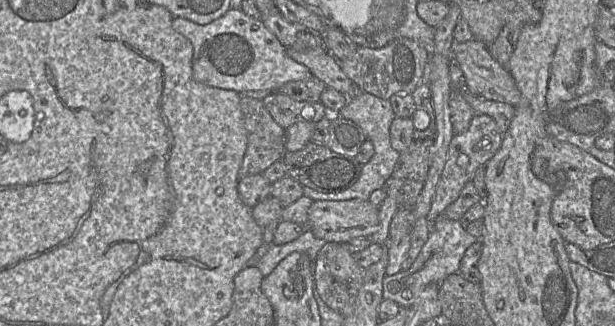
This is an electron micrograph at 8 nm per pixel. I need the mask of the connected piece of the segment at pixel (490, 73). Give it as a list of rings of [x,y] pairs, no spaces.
[[[477,39],[455,43],[452,58],[462,69],[466,90],[488,100],[516,106],[522,99],[513,77],[497,60],[488,47]]]

